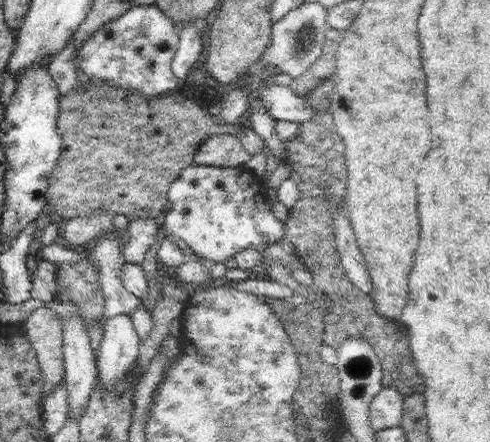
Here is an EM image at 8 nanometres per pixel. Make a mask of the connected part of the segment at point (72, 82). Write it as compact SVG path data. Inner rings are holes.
M75 40L67 41L66 47L58 52L49 62L49 72L58 87L61 96L66 96L70 90L74 90L79 84L77 67L75 66L75 55L77 49Z

